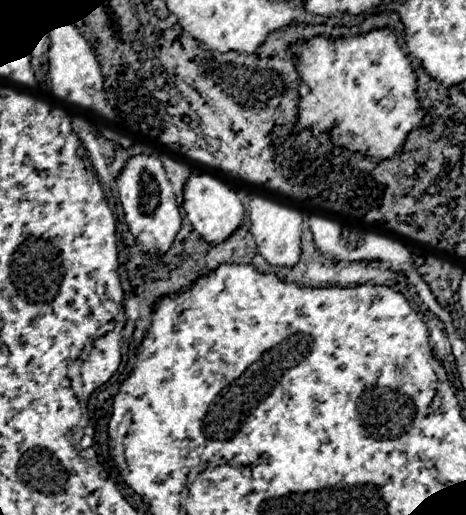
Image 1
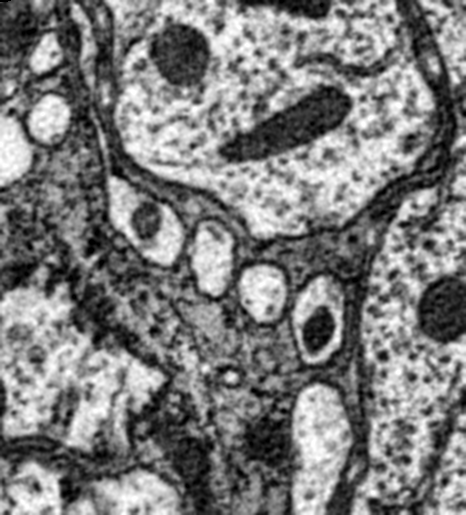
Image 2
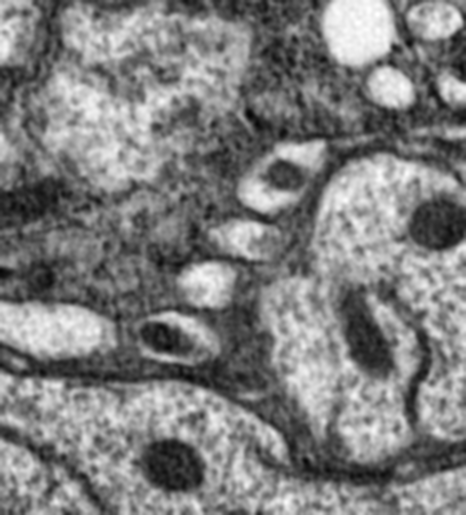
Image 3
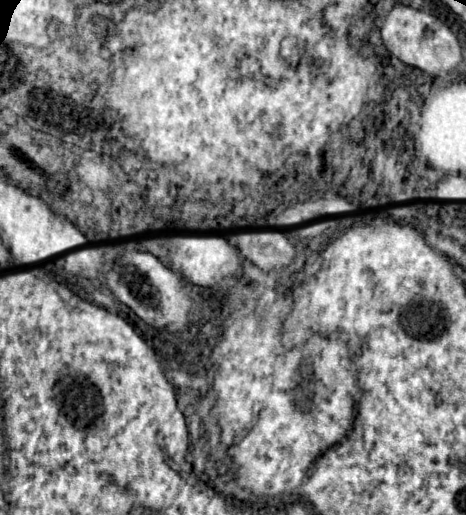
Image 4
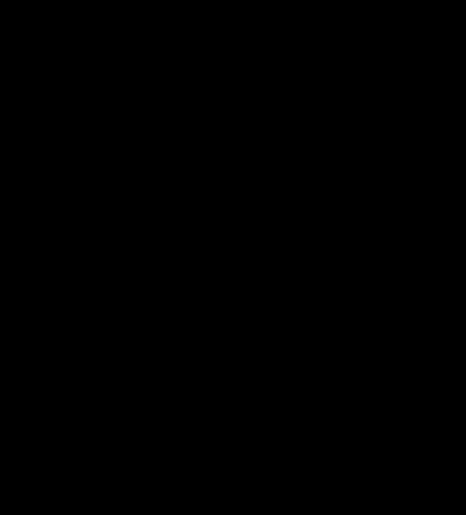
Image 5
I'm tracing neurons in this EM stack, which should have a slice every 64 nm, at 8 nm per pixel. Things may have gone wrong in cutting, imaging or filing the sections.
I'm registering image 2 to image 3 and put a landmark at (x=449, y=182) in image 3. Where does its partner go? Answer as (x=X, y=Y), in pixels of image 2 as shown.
(x=141, y=48)

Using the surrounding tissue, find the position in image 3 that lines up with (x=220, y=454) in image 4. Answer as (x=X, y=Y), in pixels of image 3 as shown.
(x=324, y=438)

